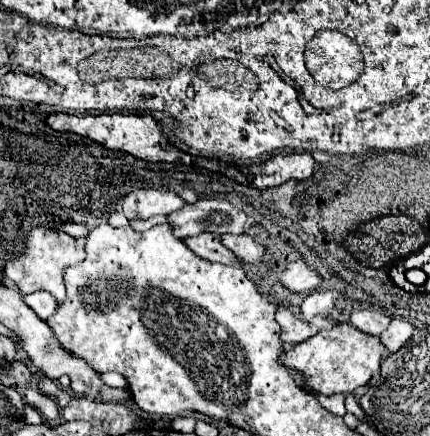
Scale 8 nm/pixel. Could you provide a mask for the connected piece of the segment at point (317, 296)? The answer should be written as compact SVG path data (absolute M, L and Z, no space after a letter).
M326 289L326 291L312 291L300 305L300 315L308 323L316 315L328 317L330 311L334 309L336 299L340 297L338 289Z

